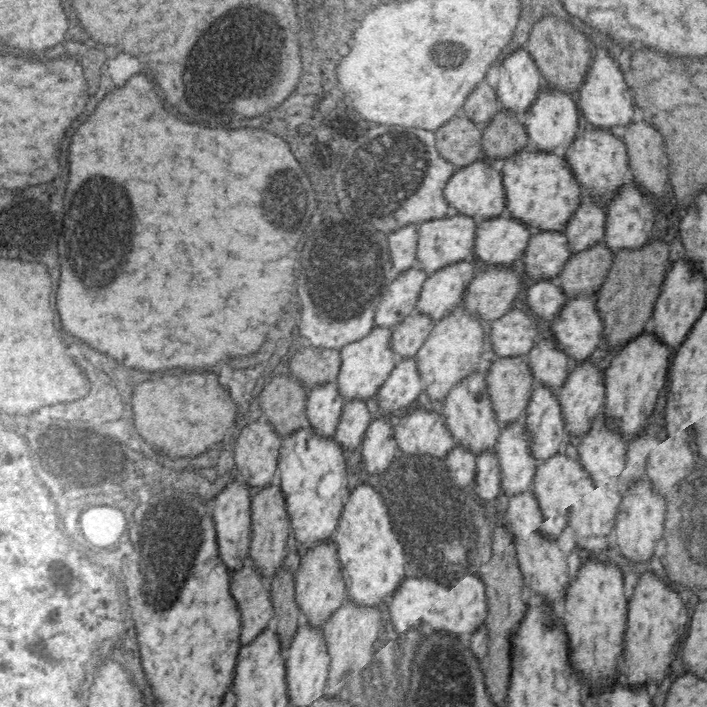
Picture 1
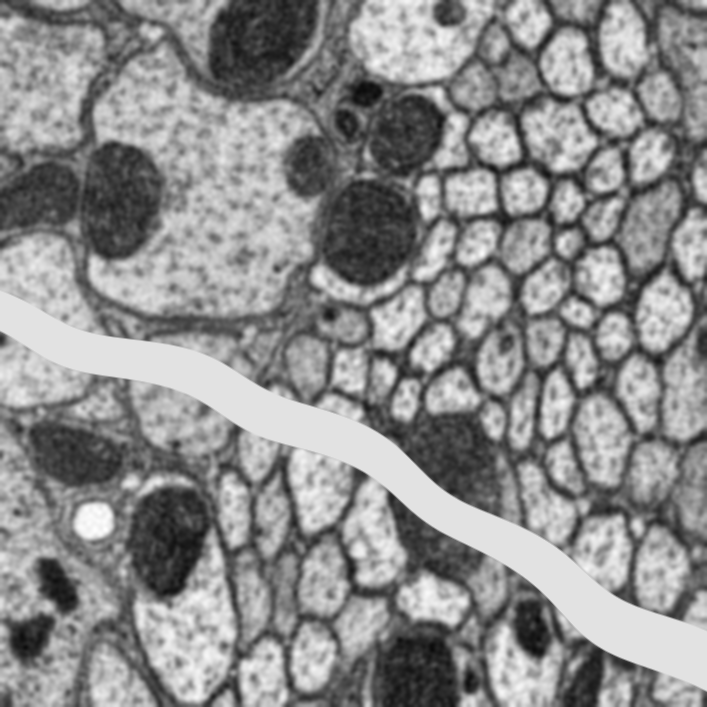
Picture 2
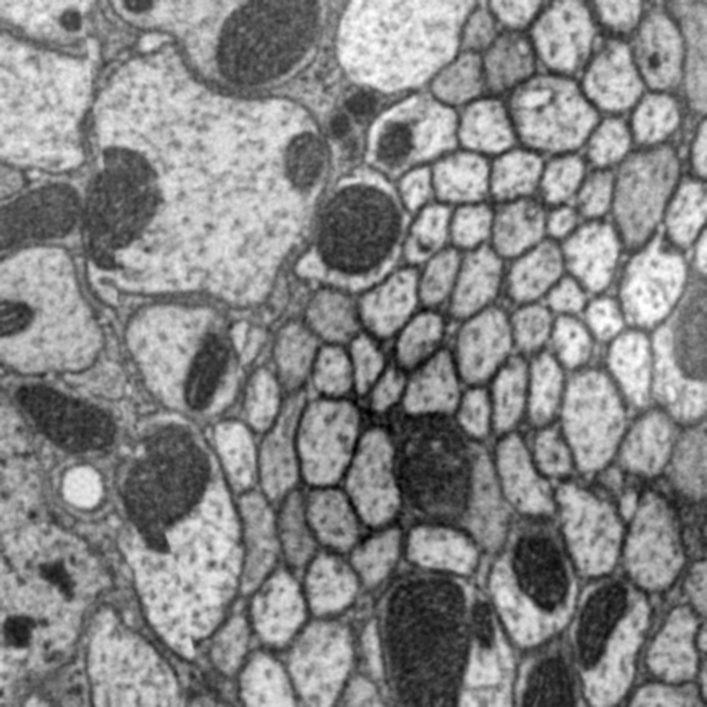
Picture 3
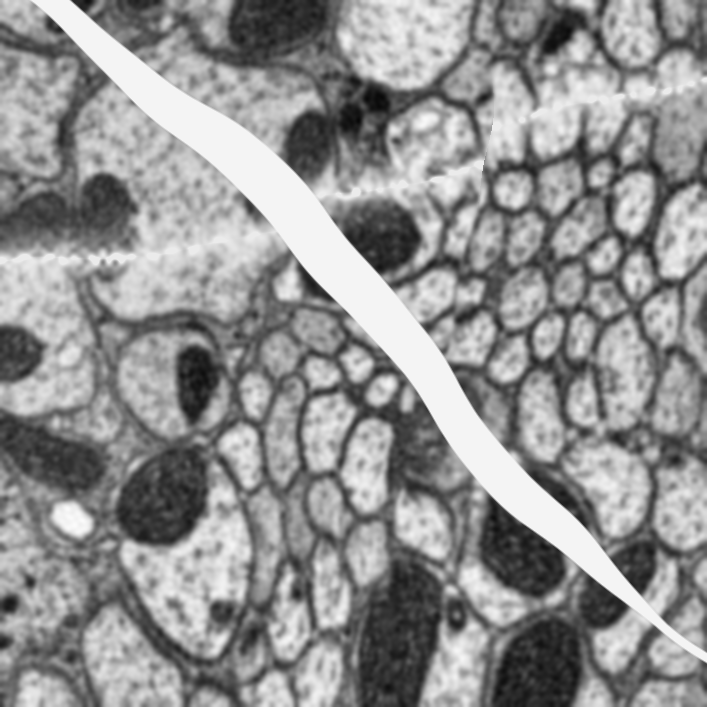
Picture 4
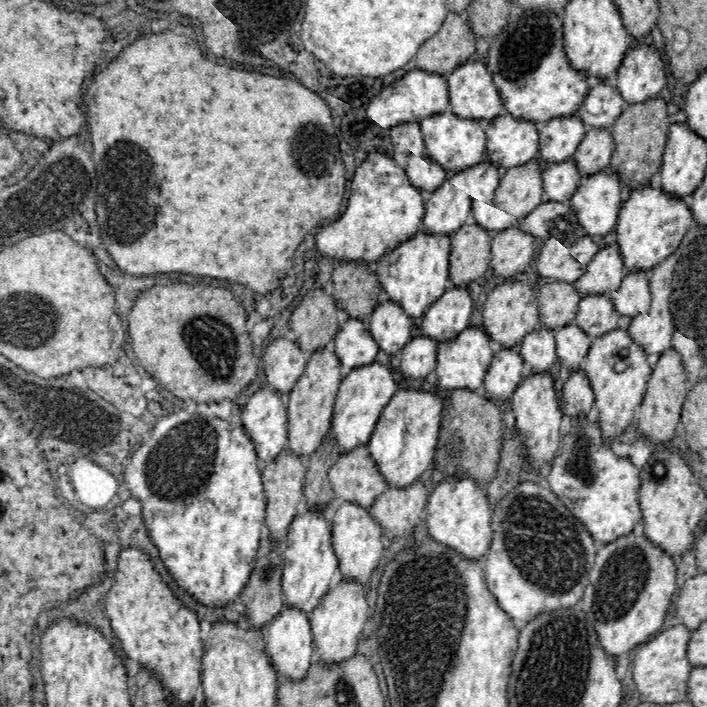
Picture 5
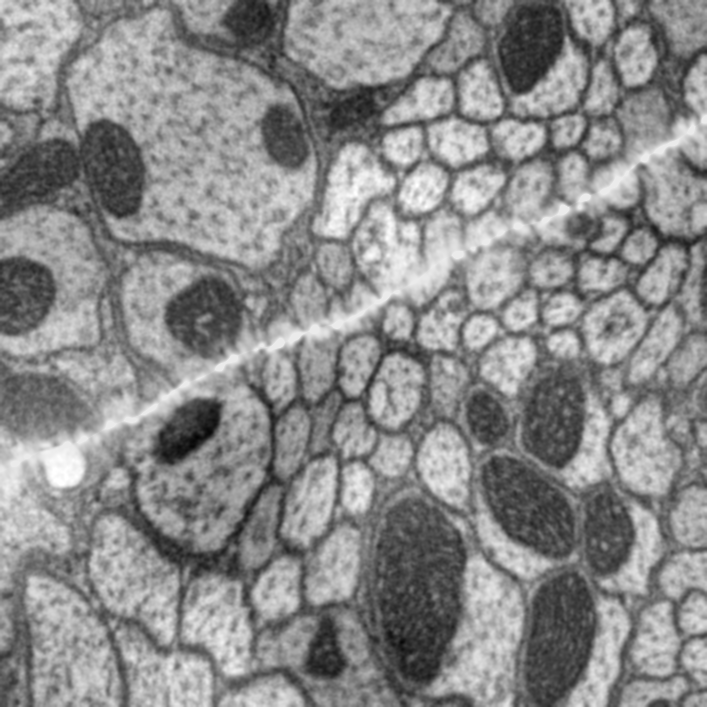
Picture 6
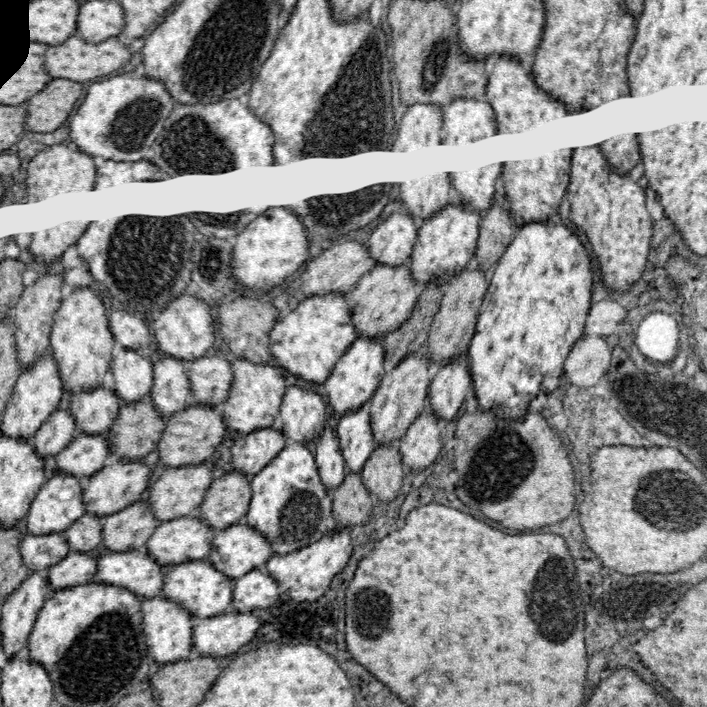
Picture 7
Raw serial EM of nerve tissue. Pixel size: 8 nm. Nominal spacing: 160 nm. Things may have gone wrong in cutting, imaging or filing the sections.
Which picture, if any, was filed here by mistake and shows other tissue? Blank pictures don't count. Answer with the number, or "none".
none

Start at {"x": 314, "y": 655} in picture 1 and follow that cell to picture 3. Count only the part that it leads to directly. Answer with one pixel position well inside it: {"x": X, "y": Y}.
{"x": 331, "y": 585}

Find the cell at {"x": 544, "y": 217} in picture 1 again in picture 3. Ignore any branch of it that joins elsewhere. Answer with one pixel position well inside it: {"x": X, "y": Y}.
{"x": 550, "y": 113}

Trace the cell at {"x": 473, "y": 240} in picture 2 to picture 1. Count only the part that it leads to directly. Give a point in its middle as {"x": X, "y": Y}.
{"x": 443, "y": 291}

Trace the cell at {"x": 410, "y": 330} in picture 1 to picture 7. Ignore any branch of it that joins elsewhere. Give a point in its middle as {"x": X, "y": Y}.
{"x": 225, "y": 503}

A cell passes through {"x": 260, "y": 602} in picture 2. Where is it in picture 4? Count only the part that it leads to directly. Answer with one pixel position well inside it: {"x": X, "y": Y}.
{"x": 266, "y": 511}

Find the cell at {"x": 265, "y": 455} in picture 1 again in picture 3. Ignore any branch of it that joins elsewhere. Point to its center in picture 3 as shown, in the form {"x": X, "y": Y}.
{"x": 262, "y": 398}

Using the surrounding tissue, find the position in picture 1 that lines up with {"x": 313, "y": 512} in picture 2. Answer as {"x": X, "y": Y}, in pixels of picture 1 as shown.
{"x": 312, "y": 489}

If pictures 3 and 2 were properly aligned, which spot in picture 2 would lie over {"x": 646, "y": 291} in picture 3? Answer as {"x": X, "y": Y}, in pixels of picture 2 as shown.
{"x": 660, "y": 284}

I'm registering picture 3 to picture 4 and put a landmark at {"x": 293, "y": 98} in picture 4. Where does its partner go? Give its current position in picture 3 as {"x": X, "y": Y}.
{"x": 286, "y": 111}

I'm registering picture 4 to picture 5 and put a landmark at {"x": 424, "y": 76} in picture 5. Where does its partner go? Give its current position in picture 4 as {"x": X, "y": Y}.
{"x": 446, "y": 89}

